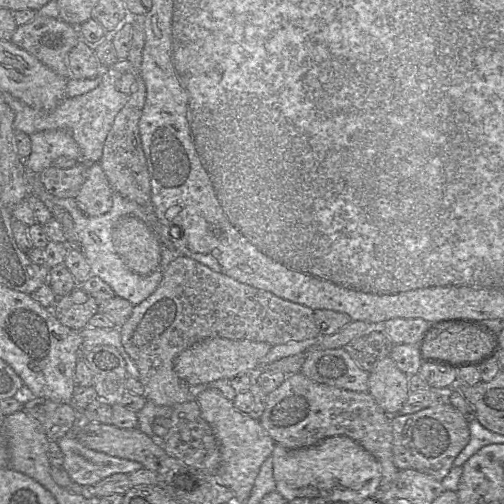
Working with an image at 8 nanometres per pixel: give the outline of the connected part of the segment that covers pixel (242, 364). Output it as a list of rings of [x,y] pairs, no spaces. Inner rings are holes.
[[[208,338],[183,350],[174,360],[174,371],[190,386],[207,384],[219,379],[232,379],[239,374],[255,374],[260,369],[261,360],[271,347],[266,342]]]

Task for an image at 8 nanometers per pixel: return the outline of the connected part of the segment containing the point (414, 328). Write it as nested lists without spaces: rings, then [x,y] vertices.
[[[393,318],[385,322],[383,333],[394,345],[420,346],[430,326],[424,319]]]

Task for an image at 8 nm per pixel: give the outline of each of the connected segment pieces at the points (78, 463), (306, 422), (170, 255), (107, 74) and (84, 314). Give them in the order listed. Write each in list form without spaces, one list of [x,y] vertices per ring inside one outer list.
[[[82,416],[57,444],[63,454],[63,469],[73,482],[92,487],[102,479],[115,474],[130,474],[143,465],[139,462],[115,457],[83,446],[76,438],[76,427],[84,421]]]
[[[300,372],[287,375],[286,380],[268,394],[259,422],[276,444],[290,449],[313,446],[337,435],[353,439],[380,463],[381,481],[376,490],[376,499],[380,502],[399,470],[393,461],[392,416],[381,409],[369,392],[318,383]]]
[[[116,192],[113,193],[112,206],[108,212],[98,216],[88,216],[79,209],[74,198],[53,197],[53,201],[66,209],[73,219],[74,227],[78,235],[78,248],[83,253],[90,266],[90,275],[101,278],[111,287],[117,296],[126,299],[134,306],[141,303],[156,290],[161,282],[163,271],[172,260],[179,256],[176,252],[169,250],[161,244],[161,260],[159,267],[150,275],[138,275],[127,268],[115,251],[112,243],[112,232],[116,223],[123,216],[138,218],[145,222],[152,230],[152,216],[146,207],[126,199]]]
[[[112,67],[105,68],[101,74],[100,84],[93,90],[71,98],[63,99],[55,109],[49,112],[36,110],[11,94],[2,92],[2,98],[14,114],[14,130],[28,135],[44,130],[67,129],[81,150],[80,163],[98,163],[103,154],[105,139],[113,126],[118,112],[125,106],[130,95],[118,91],[115,87],[115,71]]]
[[[77,286],[69,294],[58,298],[51,310],[62,325],[81,330],[88,326],[90,318],[98,313],[98,304],[93,297]]]

